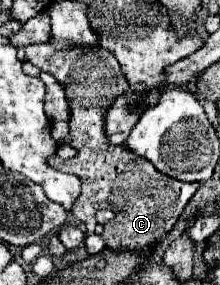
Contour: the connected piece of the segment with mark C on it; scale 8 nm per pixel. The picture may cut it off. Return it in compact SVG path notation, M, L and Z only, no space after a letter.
M38 43L24 47L24 61L30 61L40 71L54 75L62 87L66 87L66 97L70 99L70 131L62 139L62 145L74 147L76 157L66 161L60 157L50 157L48 165L58 171L78 175L82 183L82 197L86 193L88 199L96 199L102 207L114 211L114 219L104 225L102 233L108 249L118 253L134 251L136 255L148 259L154 253L154 247L168 237L200 185L166 177L160 171L154 171L154 165L132 151L108 145L104 135L106 111L114 97L128 91L126 77L122 75L118 61L108 51L102 51L98 45L54 51L50 43Z

